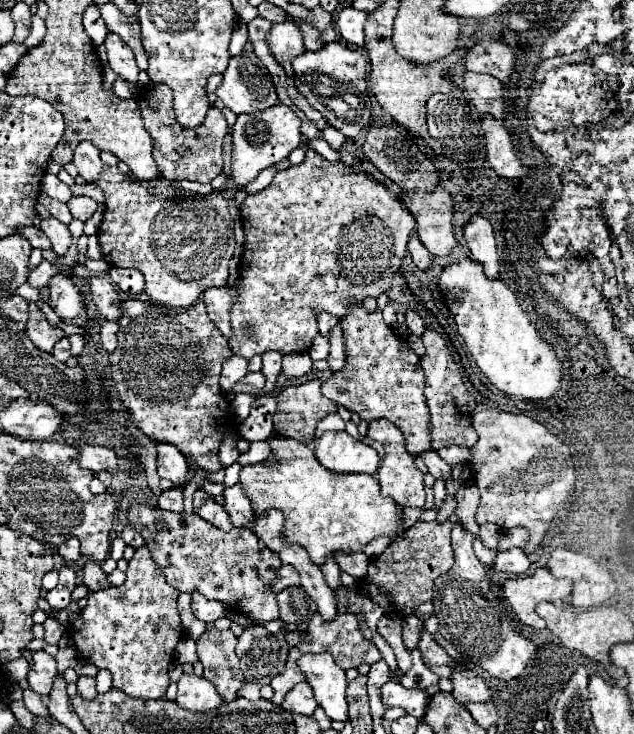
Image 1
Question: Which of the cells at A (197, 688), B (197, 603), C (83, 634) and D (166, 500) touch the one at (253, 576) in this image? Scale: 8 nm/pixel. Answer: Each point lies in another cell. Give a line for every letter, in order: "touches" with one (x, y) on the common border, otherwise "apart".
A: apart
B: touches (212, 599)
C: touches (161, 569)
D: touches (167, 510)

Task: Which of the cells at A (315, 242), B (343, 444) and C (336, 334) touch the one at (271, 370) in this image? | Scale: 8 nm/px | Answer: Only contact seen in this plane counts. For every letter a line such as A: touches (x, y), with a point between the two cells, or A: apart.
A: touches (274, 350)
B: apart
C: apart

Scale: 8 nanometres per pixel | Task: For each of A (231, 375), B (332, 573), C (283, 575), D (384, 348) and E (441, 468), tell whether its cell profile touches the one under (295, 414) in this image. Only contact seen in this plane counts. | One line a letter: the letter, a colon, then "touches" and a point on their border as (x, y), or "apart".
A: apart
B: apart
C: apart
D: touches (326, 396)
E: apart

